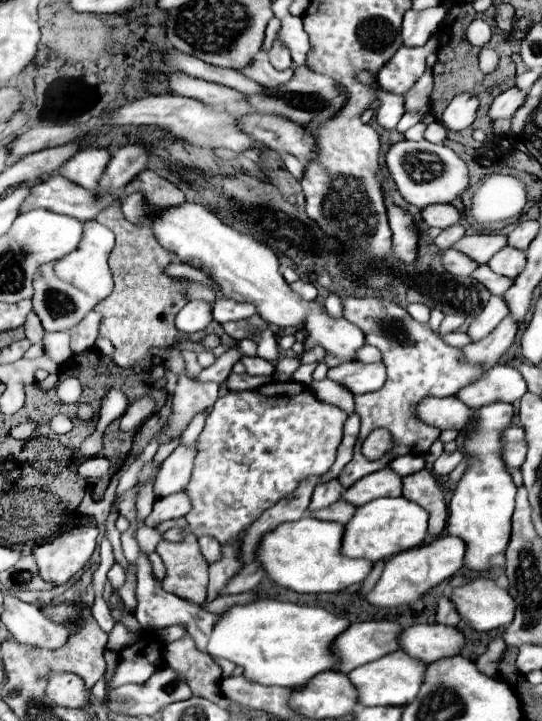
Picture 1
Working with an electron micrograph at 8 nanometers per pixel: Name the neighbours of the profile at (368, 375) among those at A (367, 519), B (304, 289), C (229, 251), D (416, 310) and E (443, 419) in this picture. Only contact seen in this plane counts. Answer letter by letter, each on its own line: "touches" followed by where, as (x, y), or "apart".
A: apart
B: apart
C: touches (342, 363)
D: apart
E: apart

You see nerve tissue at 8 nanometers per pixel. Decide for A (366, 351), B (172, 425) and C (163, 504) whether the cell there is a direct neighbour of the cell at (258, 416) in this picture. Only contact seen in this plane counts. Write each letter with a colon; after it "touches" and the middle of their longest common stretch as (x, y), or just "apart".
A: apart
B: touches (216, 400)
C: touches (189, 502)

